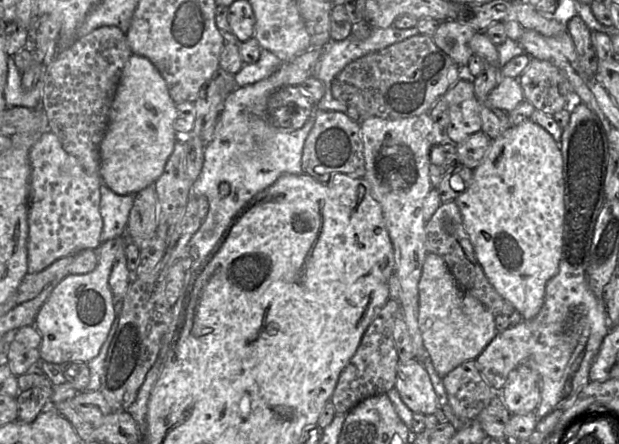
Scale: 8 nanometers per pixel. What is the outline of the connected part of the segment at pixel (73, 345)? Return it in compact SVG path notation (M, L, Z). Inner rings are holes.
M125 236L102 242L95 250L97 265L92 272L69 274L53 289L34 320L34 327L41 335L40 361L60 365L73 362L88 363L99 354L115 319L109 276L118 251L125 248L126 243Z

